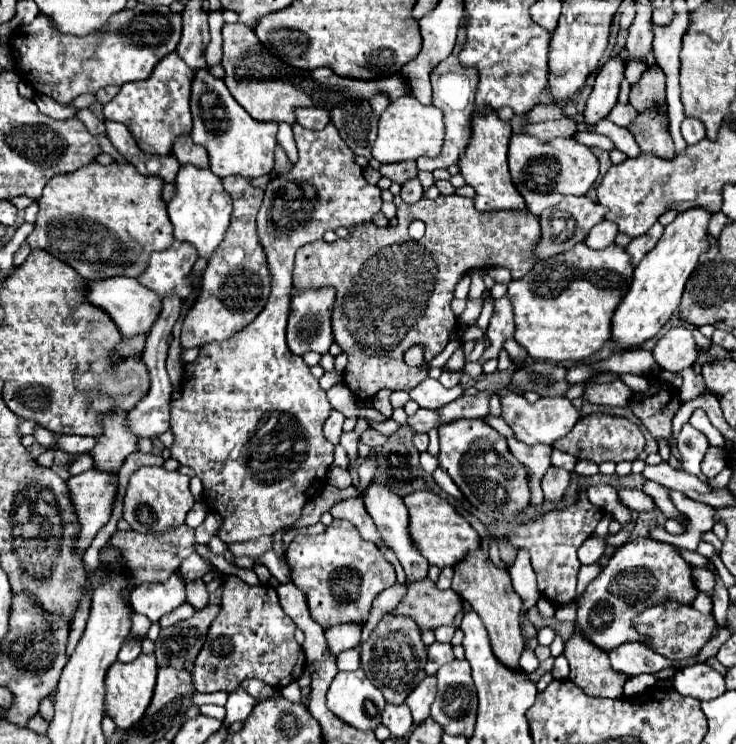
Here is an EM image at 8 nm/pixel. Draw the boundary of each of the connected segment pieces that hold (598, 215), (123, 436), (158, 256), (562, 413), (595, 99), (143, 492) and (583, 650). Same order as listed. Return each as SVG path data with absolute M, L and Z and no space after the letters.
M569 195L565 197L559 205L547 209L541 213L539 217L539 223L541 223L541 239L539 243L535 245L533 249L533 257L537 261L543 261L543 259L549 259L557 253L565 253L569 251L573 245L585 241L585 237L589 235L589 231L603 221L603 215L607 213L607 209L599 203L593 203L591 199L587 197L575 197L575 195Z
M115 411L101 417L103 435L91 449L91 457L101 471L119 471L125 457L137 451L137 437L125 427L125 413Z
M173 241L173 245L161 253L151 253L149 267L145 275L141 275L139 283L165 297L175 293L181 299L187 299L191 287L185 281L185 275L191 271L197 261L197 253L193 253L193 245L185 245L181 241Z
M509 393L505 399L501 399L501 405L503 405L503 413L501 417L511 425L511 429L515 431L515 437L523 443L529 443L529 445L535 445L535 443L547 443L547 445L553 445L553 441L565 437L571 427L577 423L579 419L579 411L571 405L571 401L567 397L541 397L539 401L535 403L527 403L523 395L517 395L517 393Z
M615 53L597 73L595 87L585 107L585 123L595 125L613 109L613 105L617 103L623 73L625 73L625 61L621 59L619 53Z
M141 467L129 477L123 495L123 519L131 525L133 531L161 535L171 527L181 527L193 503L195 501L189 491L187 475L181 475L177 471L165 471L163 467Z
M575 629L571 639L565 643L563 655L569 659L569 679L579 685L587 695L601 697L623 697L625 673L611 667L609 655L593 645L581 629Z

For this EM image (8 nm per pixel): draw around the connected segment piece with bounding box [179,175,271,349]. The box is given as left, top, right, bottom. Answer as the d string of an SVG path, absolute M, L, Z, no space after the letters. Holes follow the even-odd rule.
M233 175L221 179L225 191L233 199L231 225L225 233L225 239L217 247L217 253L209 259L207 271L203 273L201 295L193 303L193 309L183 319L179 341L185 349L203 347L211 341L229 339L231 333L247 327L265 307L267 297L271 293L271 271L267 265L265 251L257 237L257 211L263 203L265 191L261 187L253 187L251 179ZM207 277L207 279L205 279Z

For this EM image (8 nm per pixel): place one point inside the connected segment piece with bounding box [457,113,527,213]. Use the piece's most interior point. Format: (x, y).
(484, 165)

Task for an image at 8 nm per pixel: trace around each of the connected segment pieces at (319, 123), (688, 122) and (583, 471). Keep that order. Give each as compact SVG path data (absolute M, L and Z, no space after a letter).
M307 107L307 109L295 109L295 119L299 125L309 129L323 129L329 123L329 111L321 107Z
M685 117L680 129L681 133L683 133L683 139L687 141L687 145L695 145L701 139L705 139L705 125L701 121L697 121L695 117Z
M577 461L573 473L577 473L577 475L597 475L599 467L595 463L591 463L591 461Z

